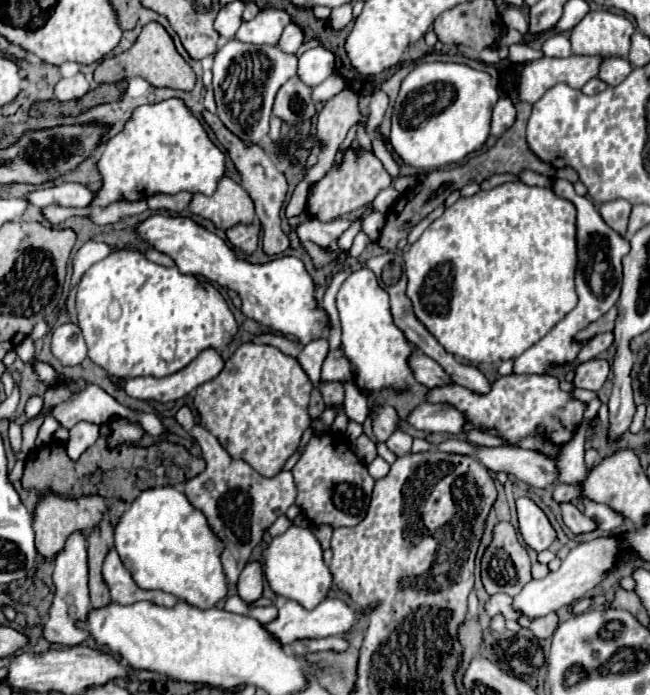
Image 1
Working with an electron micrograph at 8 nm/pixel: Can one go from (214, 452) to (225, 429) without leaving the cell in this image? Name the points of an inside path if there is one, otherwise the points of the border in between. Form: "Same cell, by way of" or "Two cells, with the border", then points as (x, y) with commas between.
Two cells, with the border (193, 411), (197, 422), (206, 431), (212, 433), (220, 442), (220, 445), (234, 459), (246, 461), (260, 475), (267, 478), (275, 477), (281, 471)

